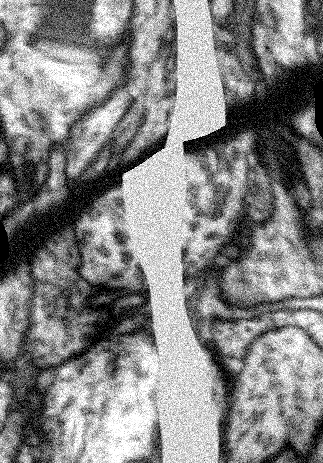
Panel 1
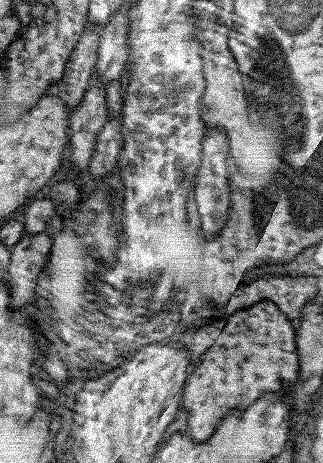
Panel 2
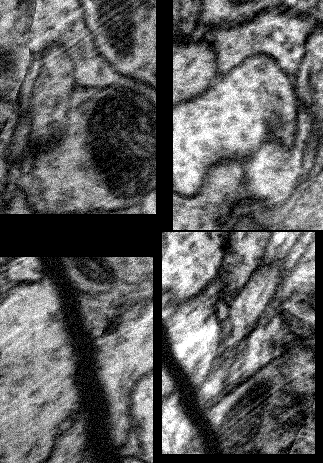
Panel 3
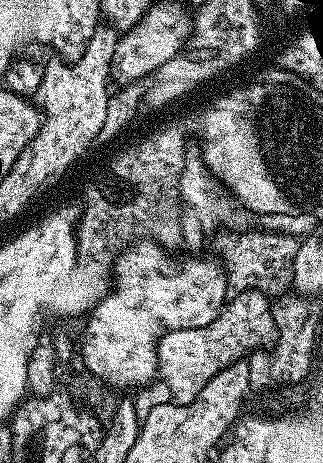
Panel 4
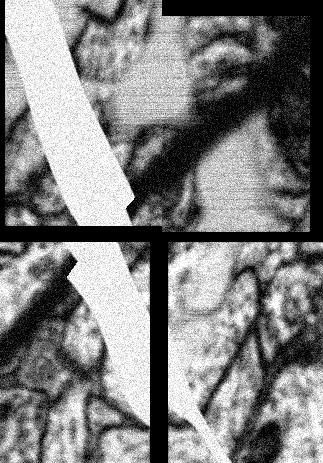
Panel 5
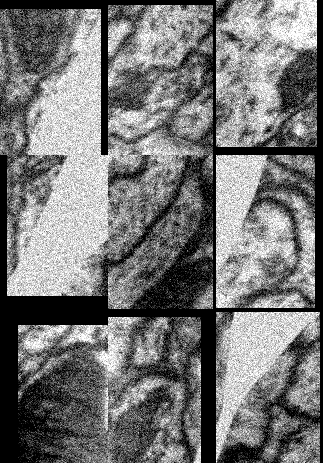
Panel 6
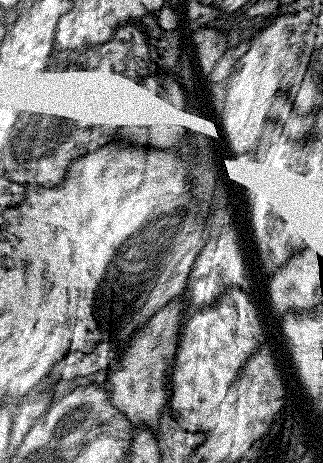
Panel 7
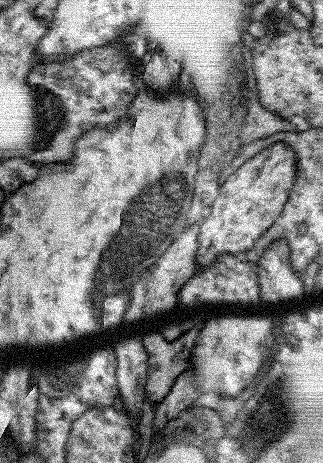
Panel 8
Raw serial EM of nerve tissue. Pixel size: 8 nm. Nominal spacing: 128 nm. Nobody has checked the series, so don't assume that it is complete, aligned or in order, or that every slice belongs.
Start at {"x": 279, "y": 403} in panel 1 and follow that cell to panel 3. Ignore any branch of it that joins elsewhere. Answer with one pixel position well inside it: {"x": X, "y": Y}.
{"x": 193, "y": 135}

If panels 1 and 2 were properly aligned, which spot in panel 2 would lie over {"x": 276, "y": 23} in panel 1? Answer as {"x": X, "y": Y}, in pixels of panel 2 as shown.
{"x": 250, "y": 21}

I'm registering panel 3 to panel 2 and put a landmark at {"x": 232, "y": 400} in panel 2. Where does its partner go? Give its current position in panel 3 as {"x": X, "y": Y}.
{"x": 218, "y": 176}

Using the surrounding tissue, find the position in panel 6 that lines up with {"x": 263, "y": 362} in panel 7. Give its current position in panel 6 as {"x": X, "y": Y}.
{"x": 161, "y": 222}

